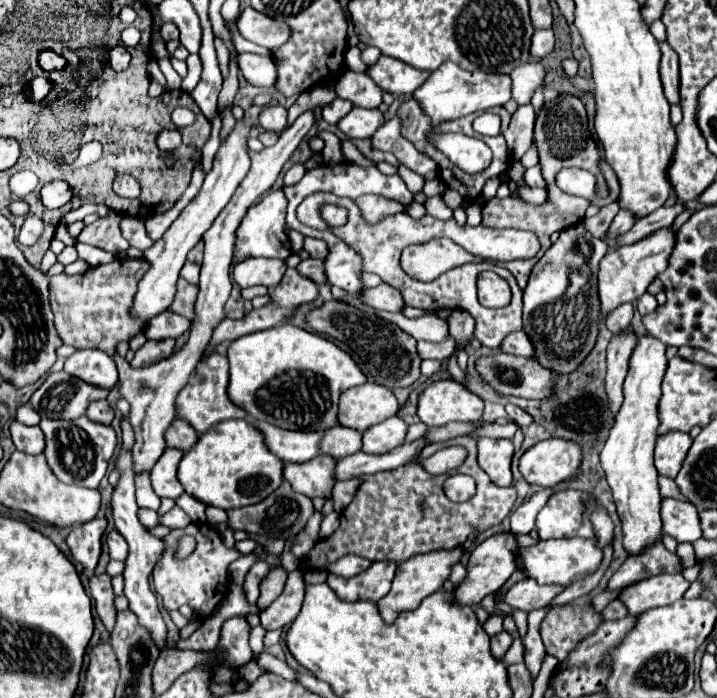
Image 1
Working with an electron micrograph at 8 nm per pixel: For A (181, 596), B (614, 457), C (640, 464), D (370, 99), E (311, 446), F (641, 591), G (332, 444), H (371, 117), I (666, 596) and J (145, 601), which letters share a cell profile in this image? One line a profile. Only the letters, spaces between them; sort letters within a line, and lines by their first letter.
A
B C
D
E
F I
G
H
J

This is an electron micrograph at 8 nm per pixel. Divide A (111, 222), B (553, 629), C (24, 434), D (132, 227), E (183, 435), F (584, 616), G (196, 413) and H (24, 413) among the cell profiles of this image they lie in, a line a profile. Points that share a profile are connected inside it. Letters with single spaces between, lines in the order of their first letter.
A
B F
C
D
E
G
H

